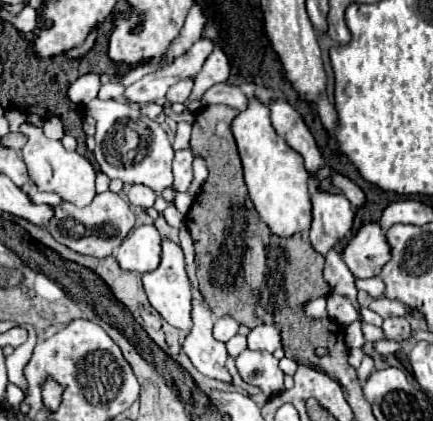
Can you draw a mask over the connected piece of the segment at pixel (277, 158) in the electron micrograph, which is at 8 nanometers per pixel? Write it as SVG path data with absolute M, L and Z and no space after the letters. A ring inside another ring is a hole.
M249 97L247 109L233 119L231 131L243 163L245 185L259 217L275 235L287 237L307 231L311 223L307 171L303 165L303 157L275 133L269 115L271 111L265 103L261 103L257 97Z

